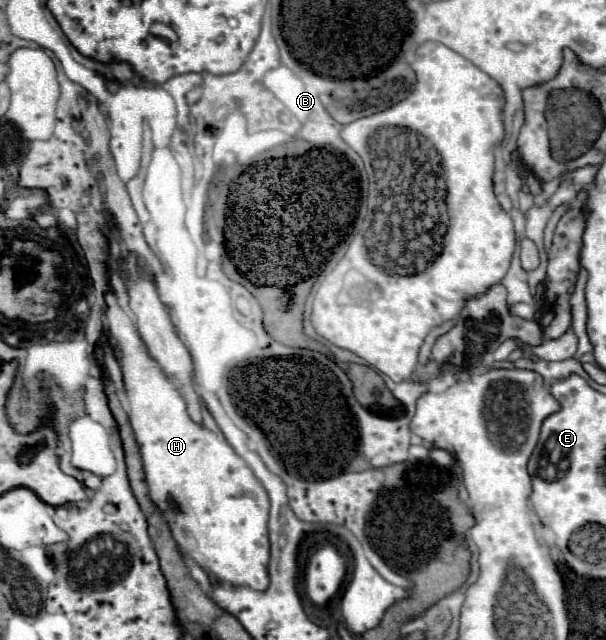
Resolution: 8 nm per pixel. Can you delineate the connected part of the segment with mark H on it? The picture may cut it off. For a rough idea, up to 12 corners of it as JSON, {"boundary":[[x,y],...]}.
{"boundary":[[111,291],[151,501],[215,581],[269,587],[269,499]]}

